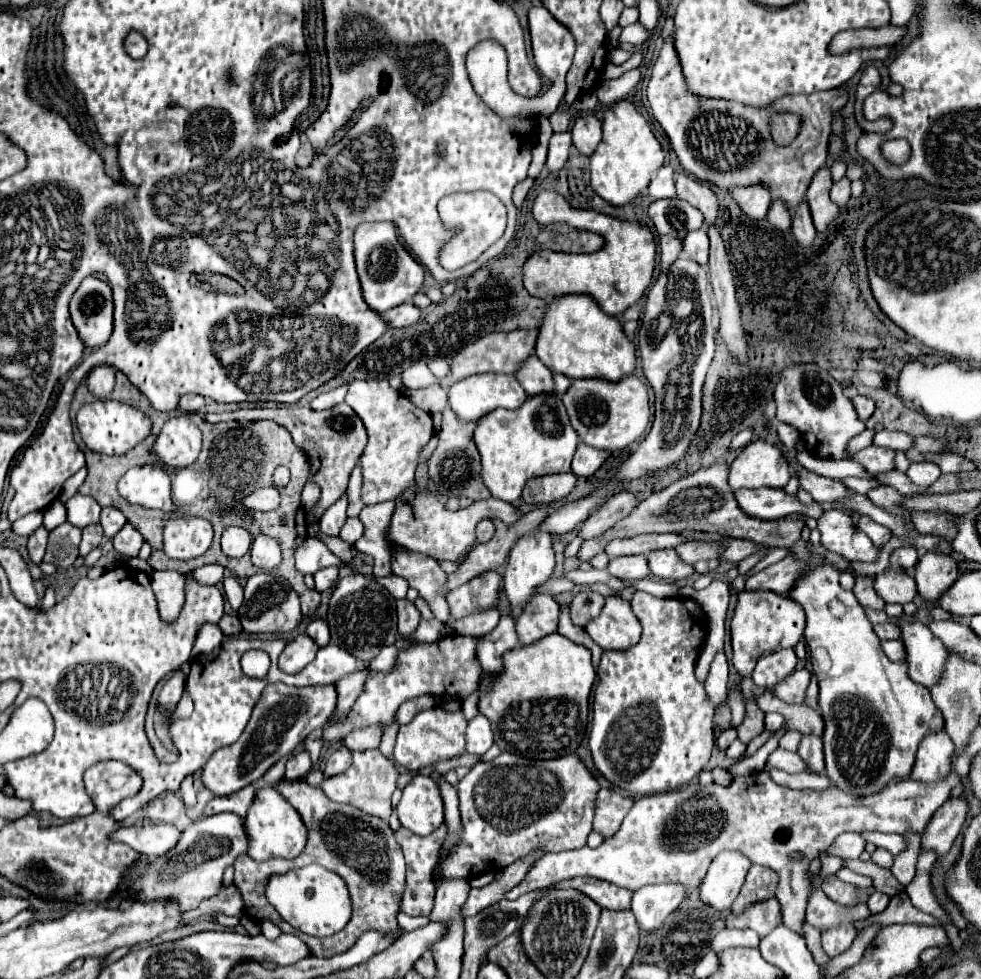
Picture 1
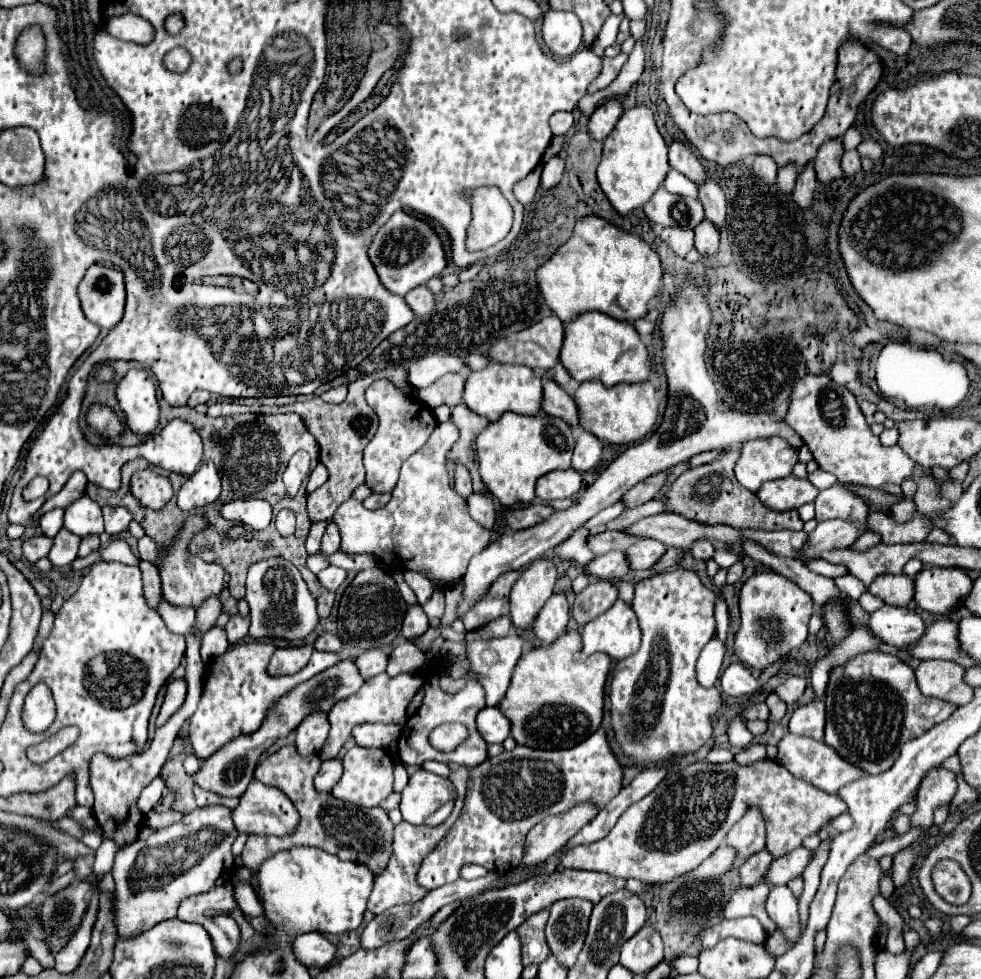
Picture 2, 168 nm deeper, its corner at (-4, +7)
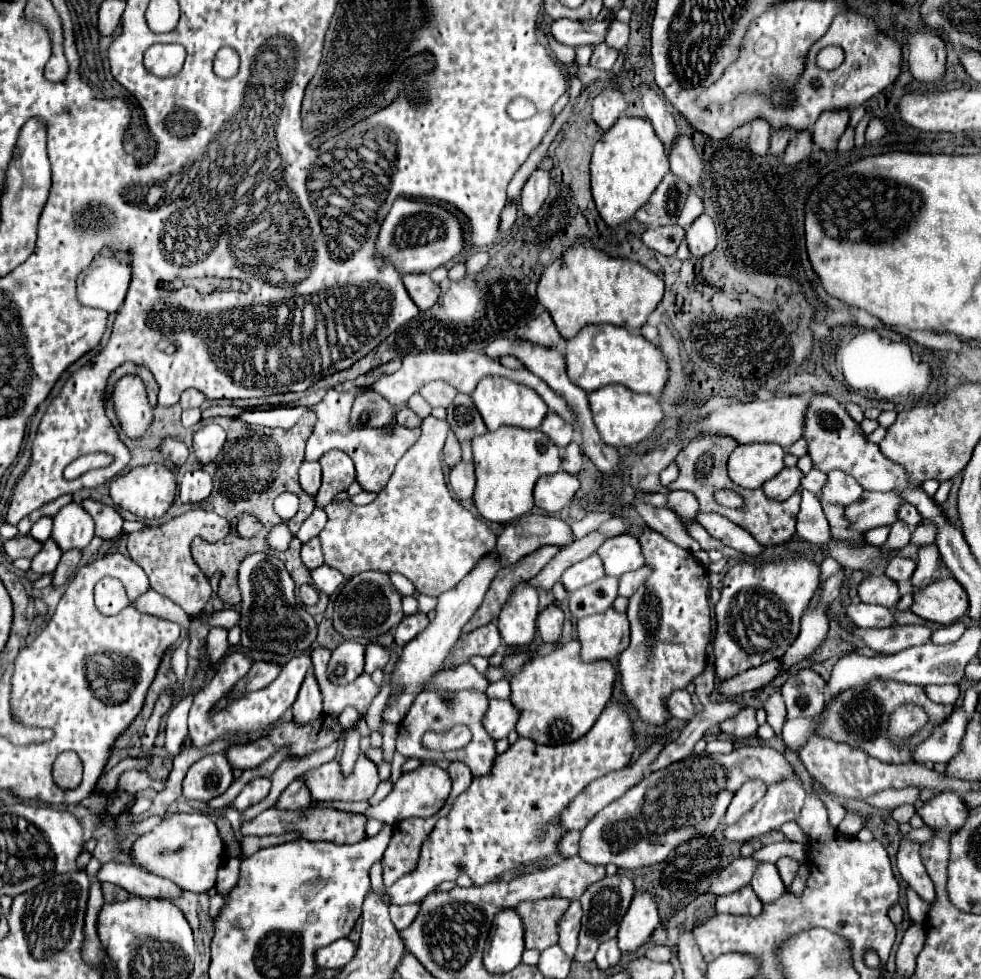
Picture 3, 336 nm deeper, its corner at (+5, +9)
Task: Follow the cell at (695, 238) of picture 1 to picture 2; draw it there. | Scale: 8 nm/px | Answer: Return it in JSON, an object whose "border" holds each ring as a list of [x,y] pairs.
{"border":[[[702,220],[696,228],[696,238],[694,238],[694,248],[700,252],[700,256],[712,256],[718,250],[720,242],[720,232],[716,226],[712,226],[708,220]]]}

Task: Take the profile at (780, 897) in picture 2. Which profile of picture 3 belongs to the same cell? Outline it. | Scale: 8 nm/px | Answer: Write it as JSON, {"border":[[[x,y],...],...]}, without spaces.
{"border":[[[759,862],[759,868],[755,870],[751,886],[763,904],[773,902],[785,892],[785,884],[781,882],[781,876],[773,862]]]}

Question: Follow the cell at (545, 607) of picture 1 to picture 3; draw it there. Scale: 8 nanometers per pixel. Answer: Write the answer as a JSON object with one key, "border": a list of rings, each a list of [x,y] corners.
{"border":[[[551,604],[549,608],[545,608],[539,614],[539,618],[537,618],[537,630],[539,630],[543,642],[557,644],[561,640],[563,622],[565,622],[565,614],[555,604]]]}

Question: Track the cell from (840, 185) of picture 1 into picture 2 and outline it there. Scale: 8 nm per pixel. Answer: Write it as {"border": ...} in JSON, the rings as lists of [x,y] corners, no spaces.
{"border":[[[856,150],[844,152],[842,170],[844,170],[844,176],[848,176],[848,178],[852,178],[856,172],[860,172],[860,156],[858,156]]]}

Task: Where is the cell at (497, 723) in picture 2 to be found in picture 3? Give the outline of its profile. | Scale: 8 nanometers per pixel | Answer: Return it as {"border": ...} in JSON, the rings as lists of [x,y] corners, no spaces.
{"border":[[[489,700],[489,710],[485,714],[485,728],[493,740],[507,738],[519,720],[519,710],[509,700]]]}

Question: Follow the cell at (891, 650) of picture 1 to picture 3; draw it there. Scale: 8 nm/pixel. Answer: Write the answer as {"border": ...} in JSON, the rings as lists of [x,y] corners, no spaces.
{"border":[[[773,660],[773,662],[767,662],[763,666],[757,666],[757,668],[751,668],[743,674],[737,674],[729,680],[723,680],[719,682],[717,686],[717,692],[727,696],[727,698],[733,698],[733,696],[739,696],[743,692],[751,692],[759,686],[765,686],[769,684],[771,678],[775,678],[775,672],[779,672],[779,660]]]}

